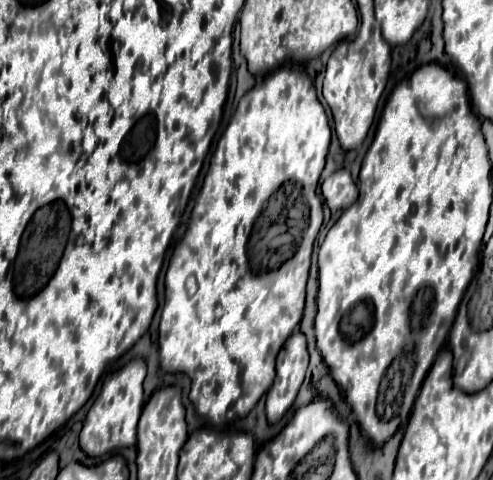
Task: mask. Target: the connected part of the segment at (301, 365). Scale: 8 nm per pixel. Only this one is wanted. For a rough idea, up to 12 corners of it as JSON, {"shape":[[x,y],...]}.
{"shape":[[296,329],[276,357],[266,415],[276,423],[294,403],[308,369],[306,337]]}

